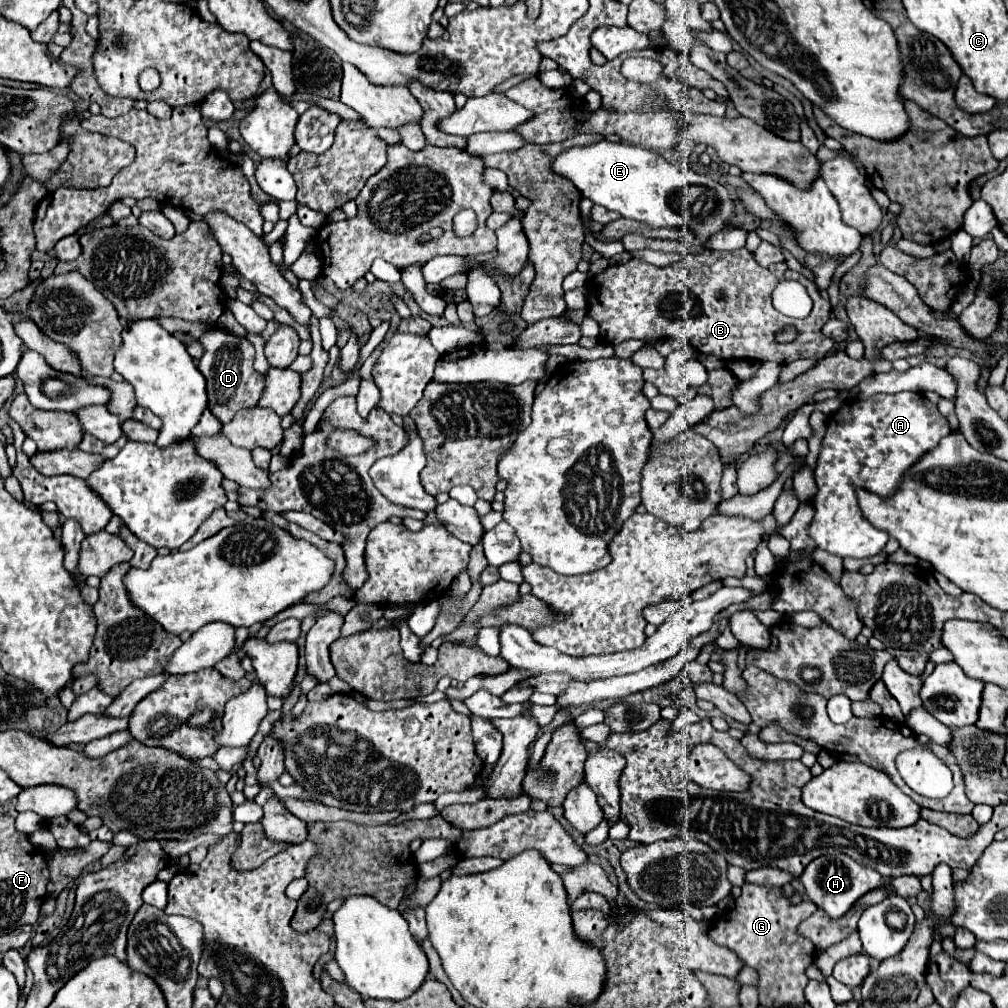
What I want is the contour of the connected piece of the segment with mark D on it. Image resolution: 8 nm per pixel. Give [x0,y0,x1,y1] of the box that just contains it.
[198,329,266,425]

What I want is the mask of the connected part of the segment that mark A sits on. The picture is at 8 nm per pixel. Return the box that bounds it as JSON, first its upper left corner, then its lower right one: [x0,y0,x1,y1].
[810,391,950,557]

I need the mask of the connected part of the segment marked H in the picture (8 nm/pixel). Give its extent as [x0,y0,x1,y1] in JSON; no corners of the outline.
[800,851,888,919]

